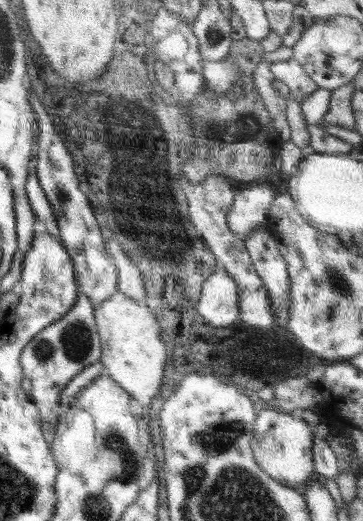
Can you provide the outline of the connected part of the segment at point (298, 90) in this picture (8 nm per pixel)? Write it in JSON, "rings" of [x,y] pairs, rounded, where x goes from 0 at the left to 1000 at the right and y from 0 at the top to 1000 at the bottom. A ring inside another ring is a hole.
{"rings":[[[807,109],[747,121],[744,134],[758,152],[771,154],[799,169],[799,186],[824,198],[876,171],[868,157],[840,138],[835,125]]]}

